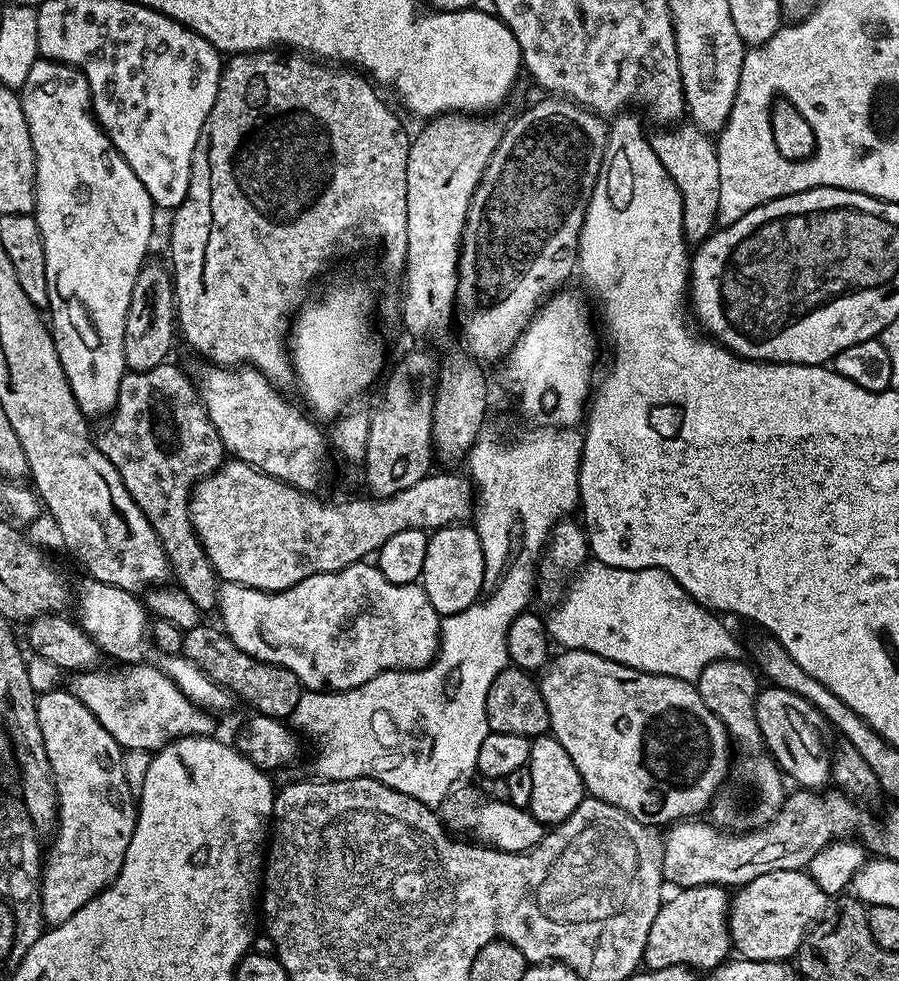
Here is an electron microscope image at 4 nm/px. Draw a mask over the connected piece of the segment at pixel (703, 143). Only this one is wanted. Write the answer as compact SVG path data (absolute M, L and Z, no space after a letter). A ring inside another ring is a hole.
M691 122L684 123L679 125L680 132L660 130L664 132L658 133L656 137L653 135L650 143L654 154L658 154L662 166L668 171L684 199L682 222L685 237L689 245L698 246L706 236L711 236L717 227L718 154L713 137L709 133L700 131Z

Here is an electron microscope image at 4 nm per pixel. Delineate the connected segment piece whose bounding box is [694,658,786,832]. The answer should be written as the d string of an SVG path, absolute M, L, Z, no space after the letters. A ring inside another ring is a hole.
M737 658L710 662L710 666L706 666L706 670L702 670L702 674L694 681L698 694L702 694L702 702L706 702L706 706L710 706L712 713L720 719L722 726L728 731L735 751L736 748L740 751L737 756L735 753L728 770L728 778L716 791L716 797L710 805L711 823L732 832L752 832L755 828L764 827L776 817L786 799L785 777L775 760L768 755L758 726L757 673L751 667L748 669L742 661L743 659Z

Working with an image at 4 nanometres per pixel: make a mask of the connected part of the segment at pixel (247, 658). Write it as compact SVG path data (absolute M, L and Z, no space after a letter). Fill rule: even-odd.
M202 622L184 633L184 650L182 655L198 670L202 670L218 686L232 693L237 701L245 700L253 713L260 713L272 719L287 721L294 714L294 706L298 706L298 698L306 691L300 679L290 670L286 670L277 664L262 662L246 650L238 650L234 642L219 627L211 628L208 622Z

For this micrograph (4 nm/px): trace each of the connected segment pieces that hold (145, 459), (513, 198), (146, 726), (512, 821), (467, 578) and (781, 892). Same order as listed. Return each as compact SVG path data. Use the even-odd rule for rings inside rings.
M172 362L159 364L145 372L125 371L118 390L116 407L107 420L108 425L94 436L98 450L102 450L102 454L106 454L110 462L114 462L114 470L118 470L126 490L130 490L130 498L134 498L134 502L138 502L138 510L146 514L154 534L160 539L174 580L176 576L175 583L179 591L185 592L190 602L200 608L201 613L208 614L211 608L213 611L217 607L216 599L222 581L216 575L214 566L190 522L188 502L192 499L192 489L196 487L197 480L203 480L225 463L226 453L218 438L218 430L214 430L208 412L200 401L193 377L191 380L182 369L175 368Z
M544 98L533 108L528 108L509 128L503 129L498 146L478 182L478 190L474 190L474 198L470 202L470 210L466 214L466 226L460 243L460 261L458 262L458 290L456 291L456 311L454 313L455 323L460 324L460 332L464 335L464 344L469 353L477 361L500 360L503 361L518 342L518 338L526 330L531 322L536 309L547 301L553 292L563 289L564 284L571 276L578 264L576 251L580 245L580 231L582 222L586 218L588 203L592 197L592 191L597 180L600 179L604 167L604 151L608 141L609 125L594 112L589 112L581 104L563 98Z
M130 664L117 667L117 672L101 670L77 671L71 678L70 691L78 702L85 704L102 722L106 734L120 744L121 749L141 754L155 754L170 742L184 736L211 736L213 717L198 707L166 674L151 664Z
M457 786L439 805L438 815L448 832L460 838L471 838L477 845L487 845L504 852L528 852L542 842L545 825L539 824L527 808L513 804L490 801L479 787ZM473 836L473 837L470 837Z
M461 522L437 528L429 535L422 583L434 610L441 617L453 616L466 610L466 606L479 598L483 581L484 544L475 527Z
M774 870L770 874L761 874L758 878L754 878L749 884L741 884L739 888L735 889L734 895L731 897L728 905L728 932L732 936L732 947L745 960L779 960L781 962L788 962L799 953L800 943L804 941L808 934L809 928L813 924L819 924L824 919L826 913L829 911L830 903L829 893L822 891L811 878L809 878L807 871L804 870Z

